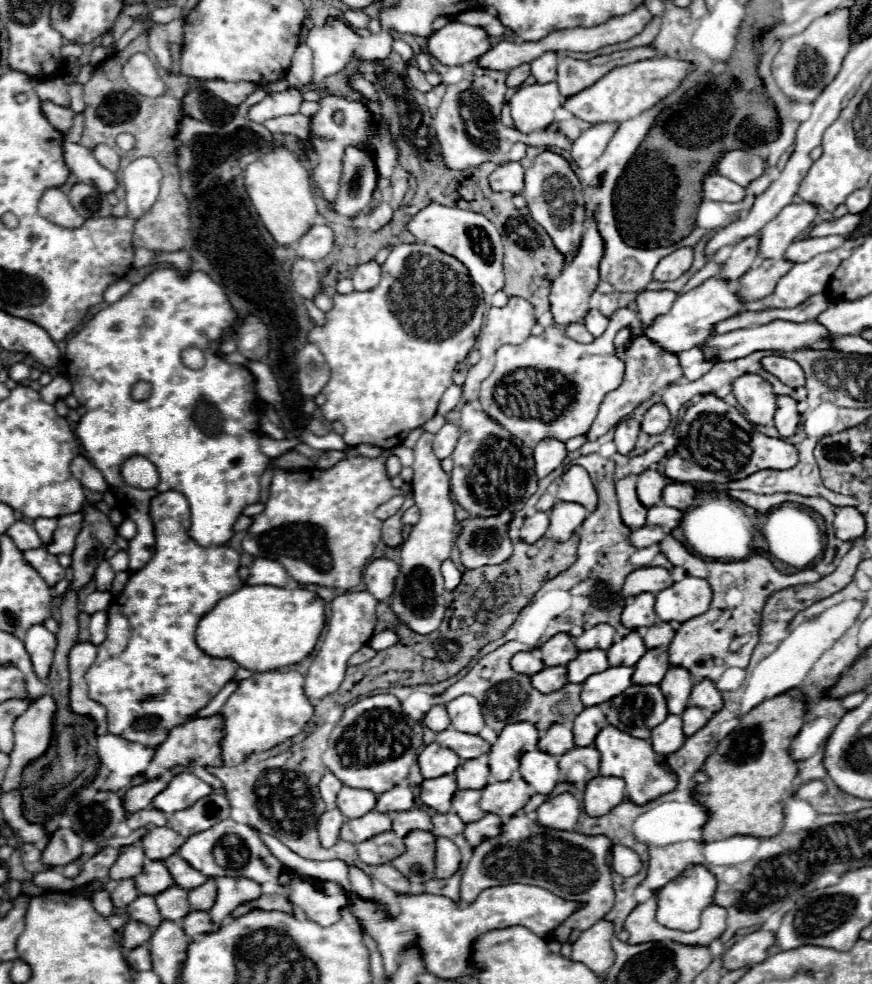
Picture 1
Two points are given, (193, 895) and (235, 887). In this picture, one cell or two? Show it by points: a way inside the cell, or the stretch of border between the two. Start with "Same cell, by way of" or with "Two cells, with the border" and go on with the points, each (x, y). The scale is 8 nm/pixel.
Two cells, with the border (209, 911), (212, 909), (212, 906), (216, 903), (217, 898), (217, 886), (215, 879)

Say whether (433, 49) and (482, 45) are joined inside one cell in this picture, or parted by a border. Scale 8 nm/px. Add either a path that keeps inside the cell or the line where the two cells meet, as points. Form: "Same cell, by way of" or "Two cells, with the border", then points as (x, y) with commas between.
Same cell, by way of (458, 48)

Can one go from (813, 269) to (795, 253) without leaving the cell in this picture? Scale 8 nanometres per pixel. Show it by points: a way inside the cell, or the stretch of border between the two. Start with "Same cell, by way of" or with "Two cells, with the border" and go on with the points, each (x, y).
Two cells, with the border (793, 264), (807, 262), (818, 254), (831, 252), (835, 249), (849, 249), (851, 247)

